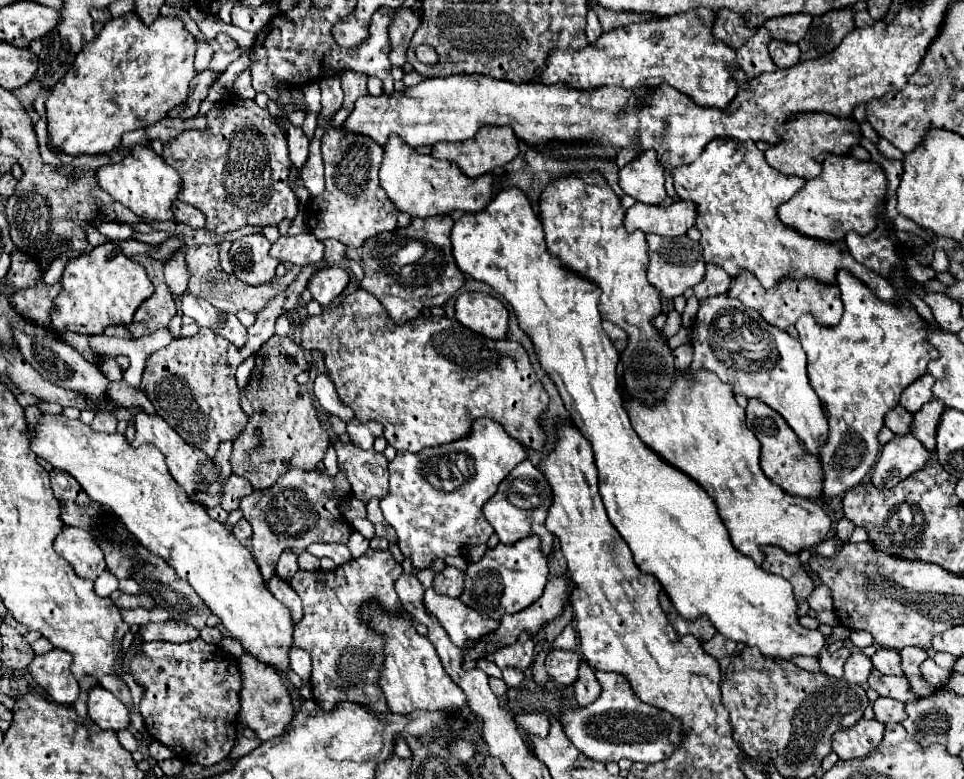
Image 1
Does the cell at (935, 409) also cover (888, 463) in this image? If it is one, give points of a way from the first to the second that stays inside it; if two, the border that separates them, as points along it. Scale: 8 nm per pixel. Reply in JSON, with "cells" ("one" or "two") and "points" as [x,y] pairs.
{"cells":"two","points":[[910,433],[913,436],[915,436],[915,438],[919,440],[919,442],[929,452],[932,453]]}

